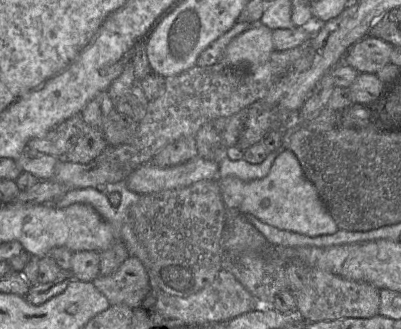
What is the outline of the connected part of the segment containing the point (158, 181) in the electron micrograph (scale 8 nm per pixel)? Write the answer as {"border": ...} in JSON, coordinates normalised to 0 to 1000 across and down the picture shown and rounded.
{"border":[[[489,477],[464,495],[399,511],[379,495],[339,511],[317,541],[317,571],[347,593],[451,574],[511,547],[536,547],[546,532],[546,486]]]}

